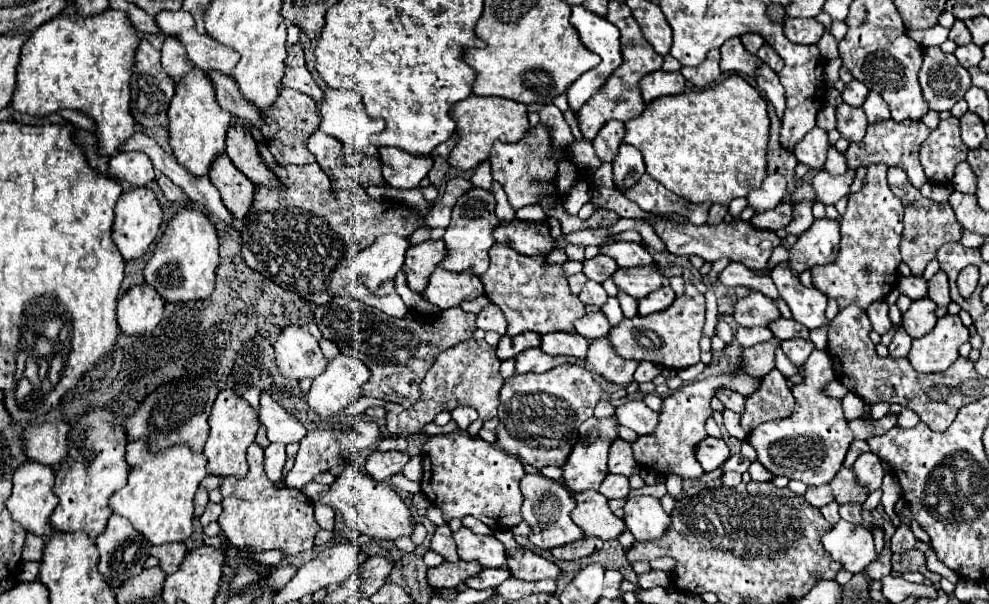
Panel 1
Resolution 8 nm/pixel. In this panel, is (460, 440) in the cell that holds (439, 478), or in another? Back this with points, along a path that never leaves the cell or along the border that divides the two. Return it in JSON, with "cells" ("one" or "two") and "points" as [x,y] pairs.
{"cells":"one","points":[[457,472]]}

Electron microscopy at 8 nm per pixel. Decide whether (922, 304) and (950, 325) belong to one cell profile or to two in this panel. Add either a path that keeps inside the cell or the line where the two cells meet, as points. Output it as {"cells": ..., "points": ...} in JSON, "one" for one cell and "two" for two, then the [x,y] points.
{"cells":"two","points":[[912,338],[923,337],[924,335],[926,335],[926,333],[932,331],[932,329],[936,326],[937,320],[939,318]]}

